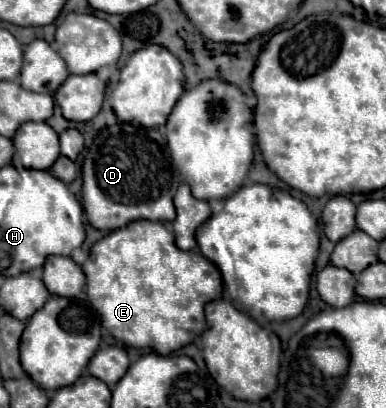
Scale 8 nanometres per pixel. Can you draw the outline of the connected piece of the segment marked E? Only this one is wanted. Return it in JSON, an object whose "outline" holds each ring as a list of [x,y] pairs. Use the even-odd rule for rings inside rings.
{"outline":[[[134,221],[96,241],[82,269],[86,275],[88,301],[102,315],[102,327],[128,347],[154,349],[160,355],[170,355],[172,351],[192,343],[192,339],[206,327],[204,305],[222,295],[220,269],[196,251],[178,249],[174,233],[154,221]]]}

